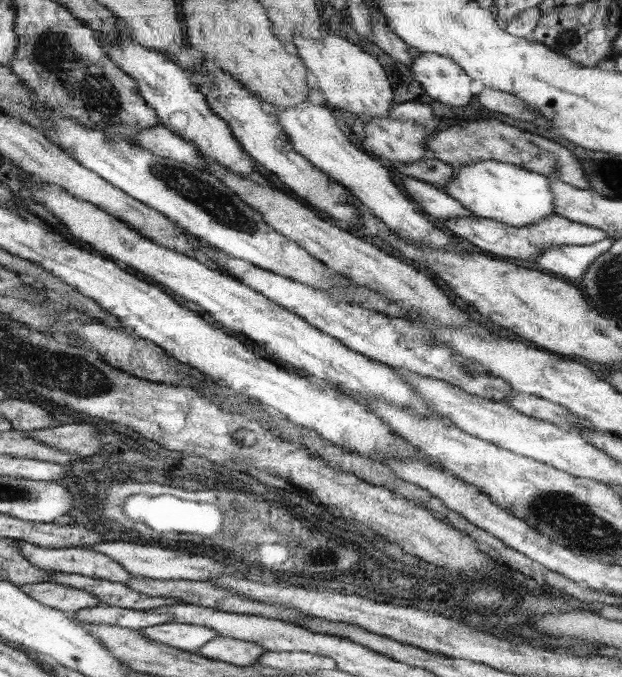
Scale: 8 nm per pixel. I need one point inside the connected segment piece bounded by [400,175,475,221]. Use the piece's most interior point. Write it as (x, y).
(435, 201)

